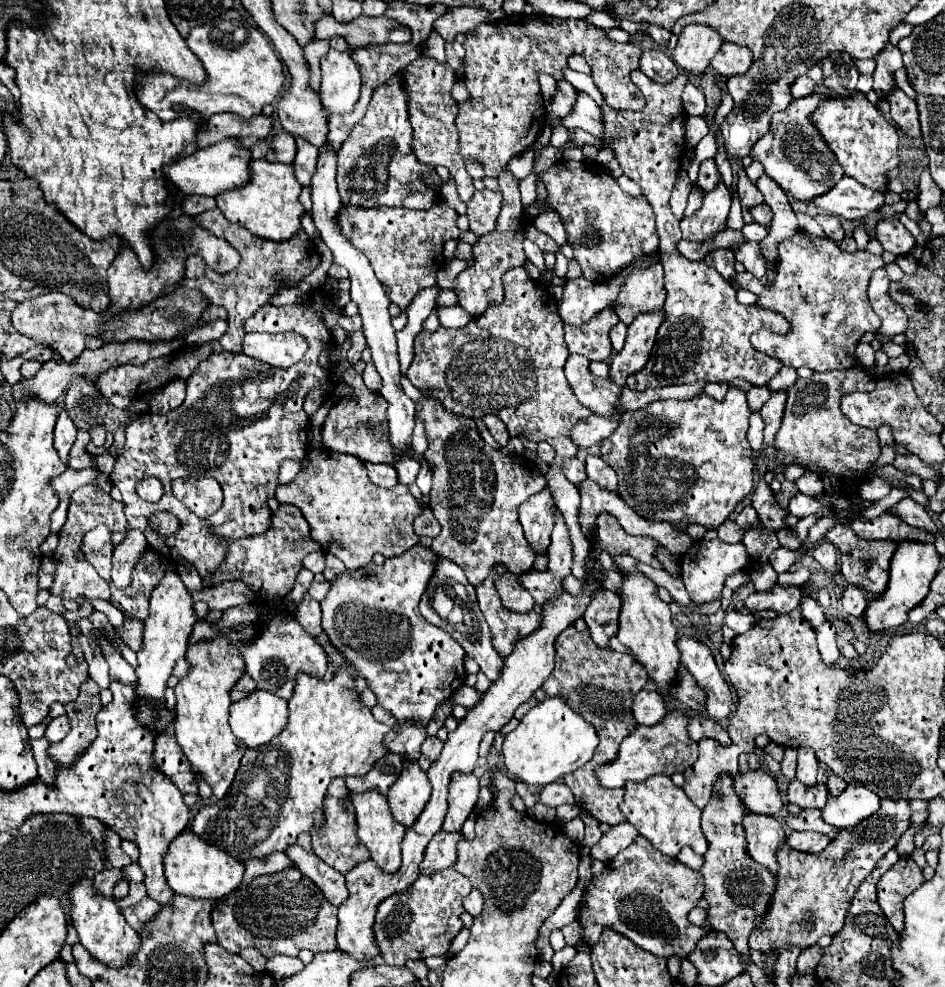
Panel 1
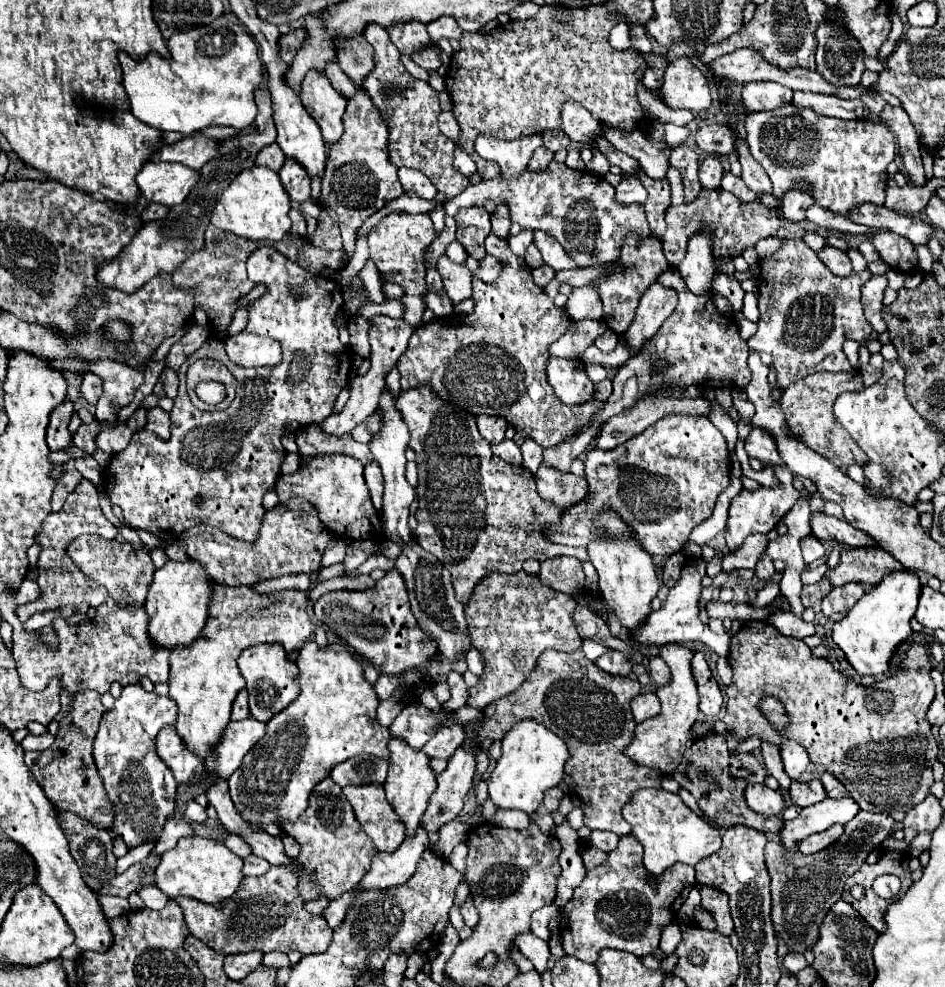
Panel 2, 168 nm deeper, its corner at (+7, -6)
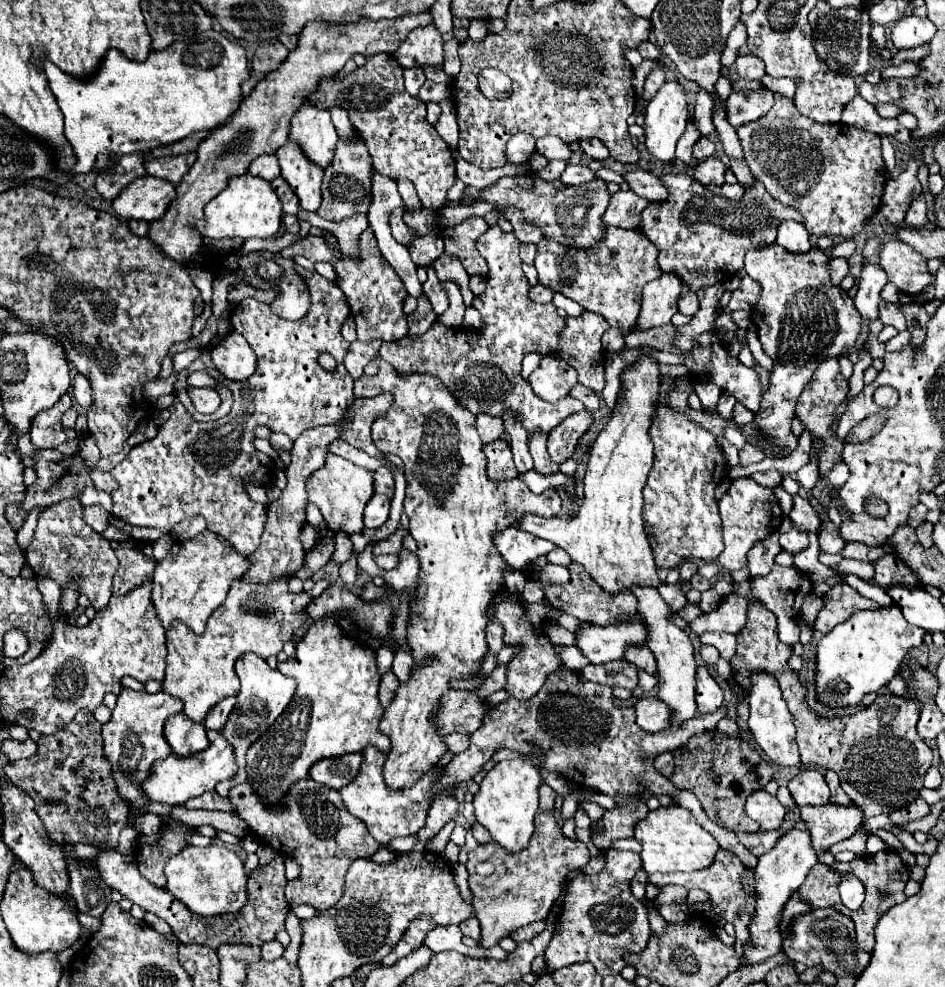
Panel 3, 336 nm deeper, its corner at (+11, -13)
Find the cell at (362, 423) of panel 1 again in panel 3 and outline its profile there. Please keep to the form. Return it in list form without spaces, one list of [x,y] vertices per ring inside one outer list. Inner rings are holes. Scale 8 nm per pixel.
[[[270,433],[268,441],[270,441],[272,449],[276,449],[276,451],[280,451],[280,449],[290,451],[290,447],[292,447],[292,439],[288,439],[284,433]]]

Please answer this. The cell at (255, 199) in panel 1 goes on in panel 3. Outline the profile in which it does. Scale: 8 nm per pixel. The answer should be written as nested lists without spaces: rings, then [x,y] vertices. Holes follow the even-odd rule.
[[[244,173],[244,175],[232,177],[226,189],[222,189],[222,193],[218,193],[204,207],[204,221],[196,221],[194,227],[202,237],[208,237],[208,239],[234,239],[234,237],[268,239],[278,233],[280,217],[282,217],[282,207],[270,183],[250,173]]]

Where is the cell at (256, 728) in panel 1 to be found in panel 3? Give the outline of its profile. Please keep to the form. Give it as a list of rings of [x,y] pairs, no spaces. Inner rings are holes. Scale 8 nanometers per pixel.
[[[208,731],[208,739],[210,747],[202,753],[196,753],[194,757],[178,757],[170,753],[170,757],[156,761],[154,769],[150,769],[150,777],[142,781],[142,793],[146,793],[146,799],[166,805],[184,805],[188,799],[212,791],[220,781],[236,775],[238,767],[232,745],[218,731]]]

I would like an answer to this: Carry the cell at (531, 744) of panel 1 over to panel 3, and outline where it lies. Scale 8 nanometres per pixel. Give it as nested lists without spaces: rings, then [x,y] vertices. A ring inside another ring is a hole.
[[[538,757],[500,761],[480,783],[480,791],[474,795],[476,821],[488,829],[492,839],[508,853],[520,853],[526,849],[534,833],[534,815],[538,811],[538,787],[544,783],[538,773]]]

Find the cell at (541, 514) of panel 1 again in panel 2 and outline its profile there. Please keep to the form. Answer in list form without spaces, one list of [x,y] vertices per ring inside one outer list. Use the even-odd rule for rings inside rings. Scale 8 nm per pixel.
[[[540,464],[534,478],[540,498],[544,502],[554,502],[560,512],[566,510],[566,506],[574,506],[574,502],[580,502],[580,498],[586,496],[588,490],[586,480],[582,480],[582,476],[564,474],[546,464]]]

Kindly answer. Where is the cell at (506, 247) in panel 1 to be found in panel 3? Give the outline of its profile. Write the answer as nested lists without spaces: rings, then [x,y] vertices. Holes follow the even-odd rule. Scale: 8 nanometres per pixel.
[[[516,133],[506,145],[508,163],[516,163],[516,165],[528,161],[534,151],[536,151],[536,139],[526,133]]]

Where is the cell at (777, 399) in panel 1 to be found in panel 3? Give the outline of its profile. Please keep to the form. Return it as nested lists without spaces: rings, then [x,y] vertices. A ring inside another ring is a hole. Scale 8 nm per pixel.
[[[746,443],[740,451],[738,451],[738,457],[740,457],[740,465],[746,467],[746,465],[752,465],[752,463],[760,463],[764,459],[762,451],[750,443]]]

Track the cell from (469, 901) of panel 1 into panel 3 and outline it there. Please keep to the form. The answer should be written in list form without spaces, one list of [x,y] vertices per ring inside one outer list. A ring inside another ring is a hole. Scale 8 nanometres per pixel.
[[[476,917],[462,921],[462,923],[460,923],[460,929],[462,929],[462,933],[464,933],[466,937],[472,937],[474,941],[478,941],[478,937],[480,937],[480,925],[478,925],[478,919],[476,919]]]

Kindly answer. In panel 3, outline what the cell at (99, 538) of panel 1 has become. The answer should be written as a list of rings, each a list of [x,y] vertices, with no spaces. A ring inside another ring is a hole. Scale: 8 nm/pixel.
[[[140,541],[140,549],[132,549],[132,543],[126,543],[124,555],[120,559],[118,573],[114,575],[114,595],[122,595],[142,585],[144,577],[154,573],[156,559],[152,557],[152,547],[146,541]]]

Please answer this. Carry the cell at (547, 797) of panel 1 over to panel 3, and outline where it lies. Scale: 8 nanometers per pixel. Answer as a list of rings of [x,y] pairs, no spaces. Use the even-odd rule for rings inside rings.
[[[542,785],[540,787],[540,811],[546,811],[546,813],[552,813],[554,811],[554,789],[548,787],[548,785]]]

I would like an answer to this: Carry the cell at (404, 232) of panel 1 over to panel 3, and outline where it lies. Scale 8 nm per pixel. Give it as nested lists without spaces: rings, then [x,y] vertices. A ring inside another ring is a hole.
[[[400,207],[392,211],[392,215],[390,215],[390,229],[392,229],[392,237],[394,237],[398,243],[402,243],[402,245],[408,247],[416,237],[414,237],[414,233],[404,225],[402,215],[404,215],[404,209],[400,209]]]

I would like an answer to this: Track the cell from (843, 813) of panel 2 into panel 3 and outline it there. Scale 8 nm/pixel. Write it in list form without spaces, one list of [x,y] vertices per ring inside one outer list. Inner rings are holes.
[[[790,829],[780,837],[780,841],[766,851],[756,865],[756,905],[754,905],[754,917],[748,925],[750,939],[744,945],[742,953],[742,965],[758,965],[764,963],[766,959],[778,955],[782,951],[782,933],[780,933],[780,923],[782,923],[782,909],[786,901],[794,895],[794,891],[804,883],[808,871],[816,865],[816,853],[810,845],[810,833],[808,829]]]

